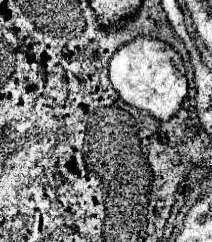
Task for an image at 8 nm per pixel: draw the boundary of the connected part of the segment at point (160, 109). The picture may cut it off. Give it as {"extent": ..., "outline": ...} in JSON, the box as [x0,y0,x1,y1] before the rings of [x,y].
{"extent":[110,37,188,121],"outline":[[[138,37],[116,51],[110,59],[110,83],[126,105],[146,111],[158,121],[170,121],[180,111],[188,93],[186,71],[180,55],[164,41],[152,37]]]}

